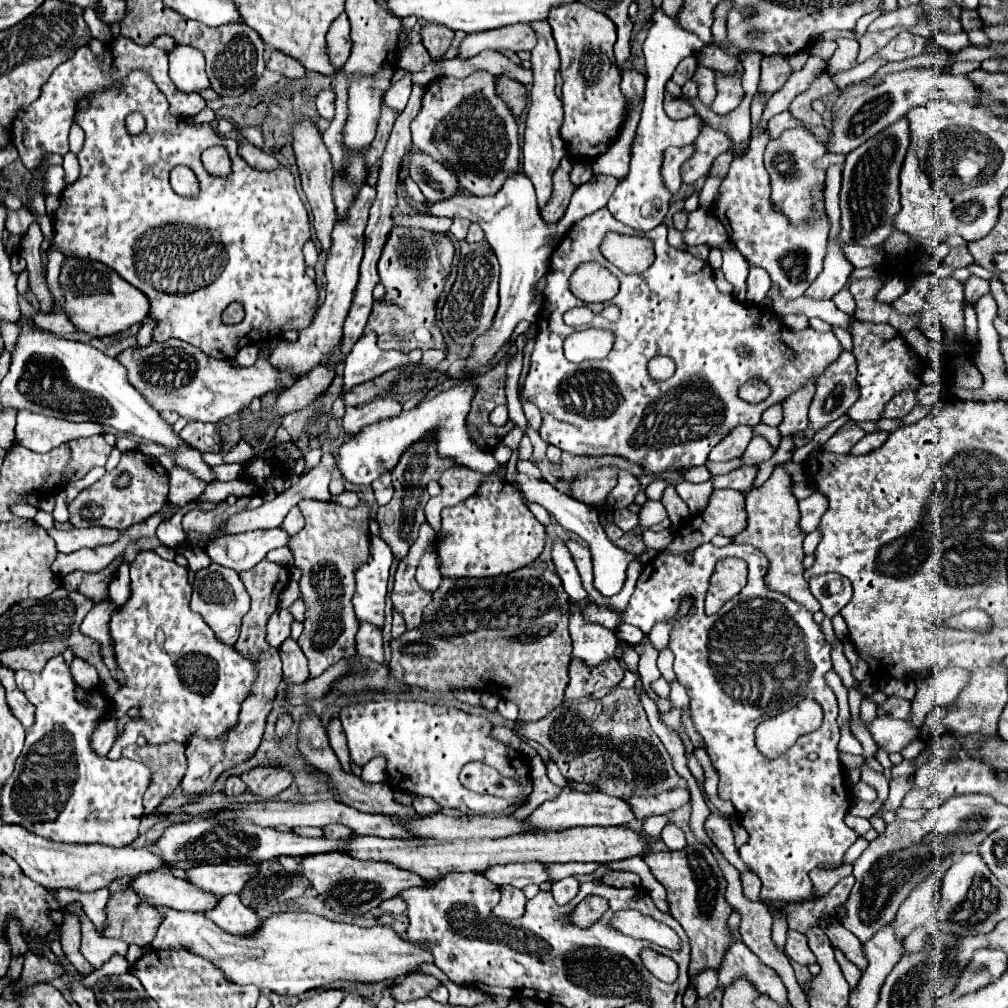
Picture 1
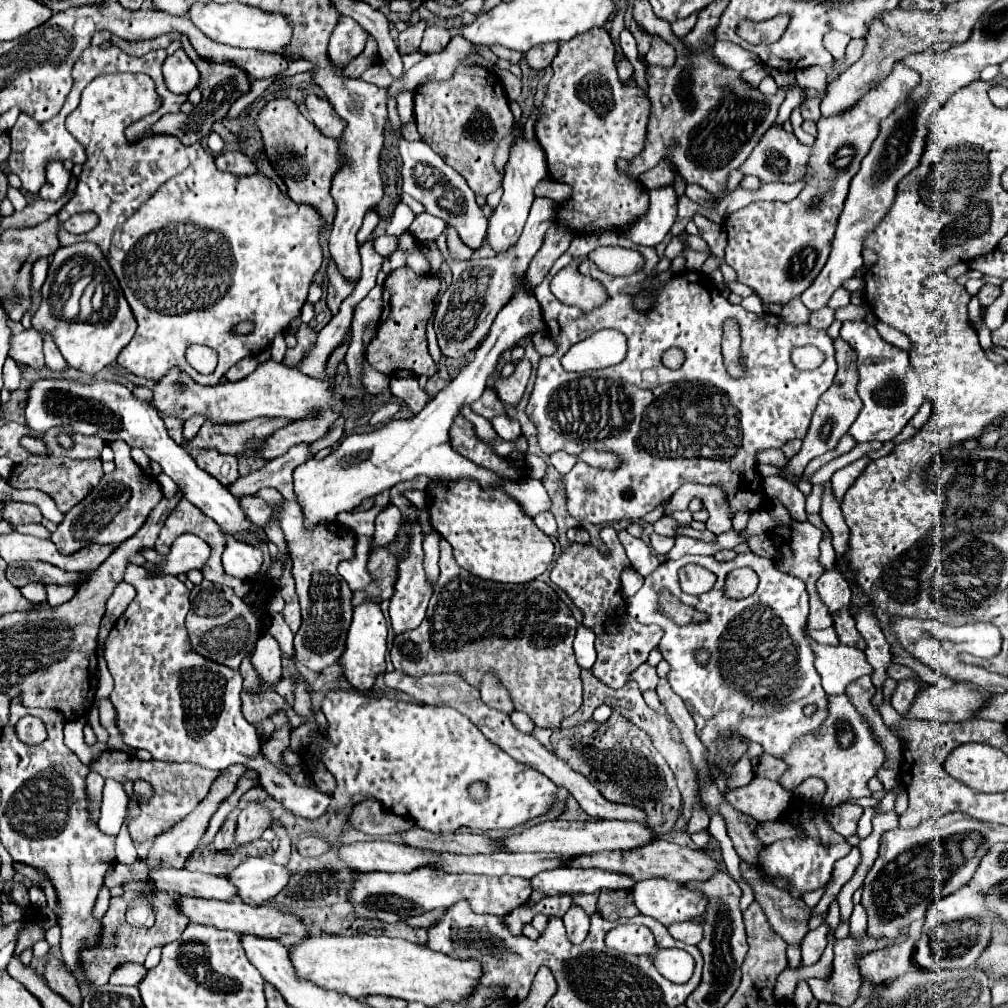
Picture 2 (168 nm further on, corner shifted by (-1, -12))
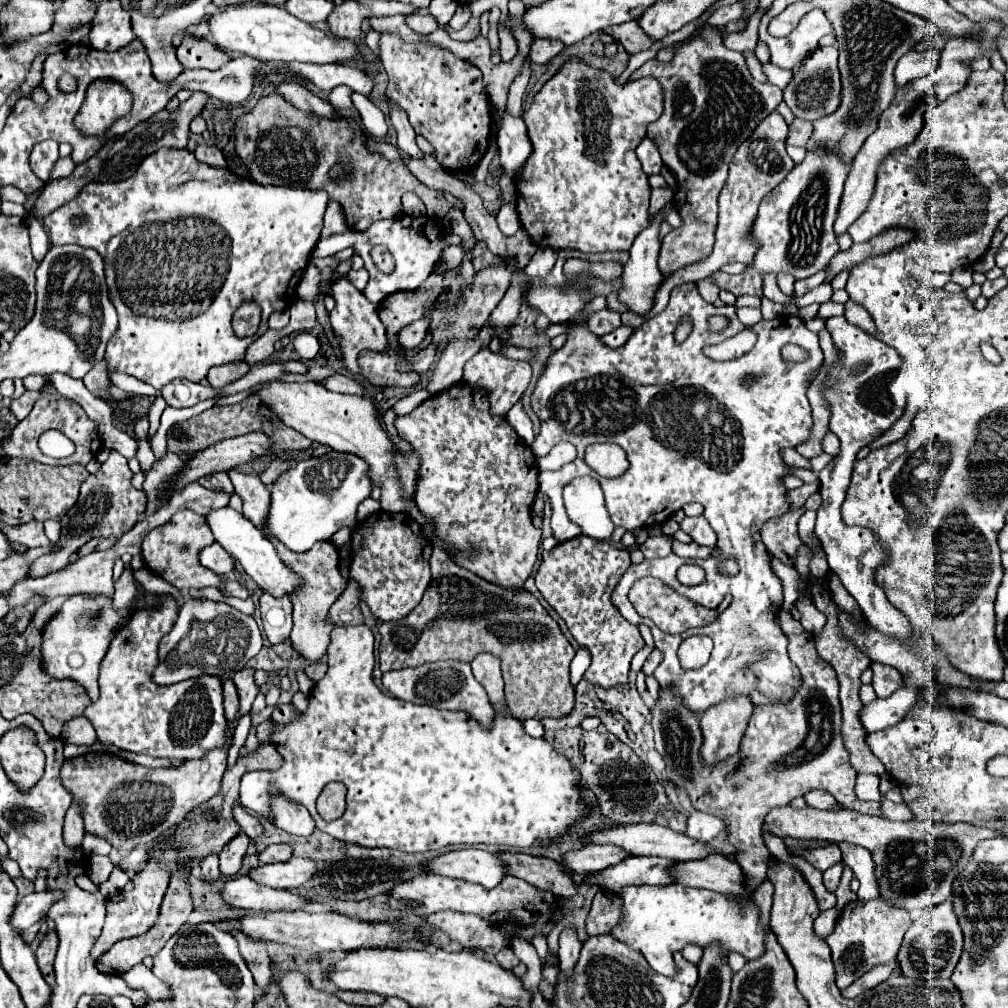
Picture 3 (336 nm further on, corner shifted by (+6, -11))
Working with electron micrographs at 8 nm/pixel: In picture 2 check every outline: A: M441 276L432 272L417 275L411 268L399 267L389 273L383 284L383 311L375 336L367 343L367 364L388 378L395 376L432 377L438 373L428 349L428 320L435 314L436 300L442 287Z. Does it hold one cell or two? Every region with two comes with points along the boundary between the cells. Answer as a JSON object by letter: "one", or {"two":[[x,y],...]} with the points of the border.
{"A":"one"}

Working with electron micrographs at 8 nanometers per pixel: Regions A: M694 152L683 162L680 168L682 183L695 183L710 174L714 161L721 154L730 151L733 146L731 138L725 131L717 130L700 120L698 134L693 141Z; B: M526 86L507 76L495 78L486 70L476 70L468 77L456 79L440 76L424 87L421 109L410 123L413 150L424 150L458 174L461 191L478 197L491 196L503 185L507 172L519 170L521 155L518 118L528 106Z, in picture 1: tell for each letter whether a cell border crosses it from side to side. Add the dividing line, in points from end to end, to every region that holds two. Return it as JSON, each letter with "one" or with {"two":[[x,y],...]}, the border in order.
{"A":"one","B":{"two":[[496,78],[495,91],[517,118]]}}

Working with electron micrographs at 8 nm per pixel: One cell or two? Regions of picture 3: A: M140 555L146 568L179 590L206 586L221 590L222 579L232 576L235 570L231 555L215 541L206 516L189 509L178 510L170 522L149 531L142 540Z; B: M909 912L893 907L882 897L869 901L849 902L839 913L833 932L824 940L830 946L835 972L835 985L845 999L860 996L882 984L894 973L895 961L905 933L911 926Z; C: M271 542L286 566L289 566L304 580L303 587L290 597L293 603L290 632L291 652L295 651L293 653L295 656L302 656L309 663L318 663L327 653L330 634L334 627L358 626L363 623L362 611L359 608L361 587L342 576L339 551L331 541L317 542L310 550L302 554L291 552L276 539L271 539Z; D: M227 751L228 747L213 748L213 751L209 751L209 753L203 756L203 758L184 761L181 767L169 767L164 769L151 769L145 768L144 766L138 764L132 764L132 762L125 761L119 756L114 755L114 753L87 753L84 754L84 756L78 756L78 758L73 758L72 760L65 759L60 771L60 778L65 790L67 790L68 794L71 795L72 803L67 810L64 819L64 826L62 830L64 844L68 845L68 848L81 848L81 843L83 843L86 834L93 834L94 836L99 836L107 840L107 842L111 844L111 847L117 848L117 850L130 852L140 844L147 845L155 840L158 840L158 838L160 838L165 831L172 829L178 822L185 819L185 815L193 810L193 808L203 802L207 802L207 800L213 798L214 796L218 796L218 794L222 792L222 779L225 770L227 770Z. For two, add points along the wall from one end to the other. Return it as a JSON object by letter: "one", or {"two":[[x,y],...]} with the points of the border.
{"A":{"two":[[215,542],[203,547],[198,552],[198,560],[205,567],[223,577]]},"B":{"two":[[892,963],[880,963],[869,968],[842,991]]},"C":{"two":[[348,581],[327,613],[327,620],[333,627]]},"D":{"two":[[72,803],[75,802],[79,806],[83,828],[86,833]]}}

